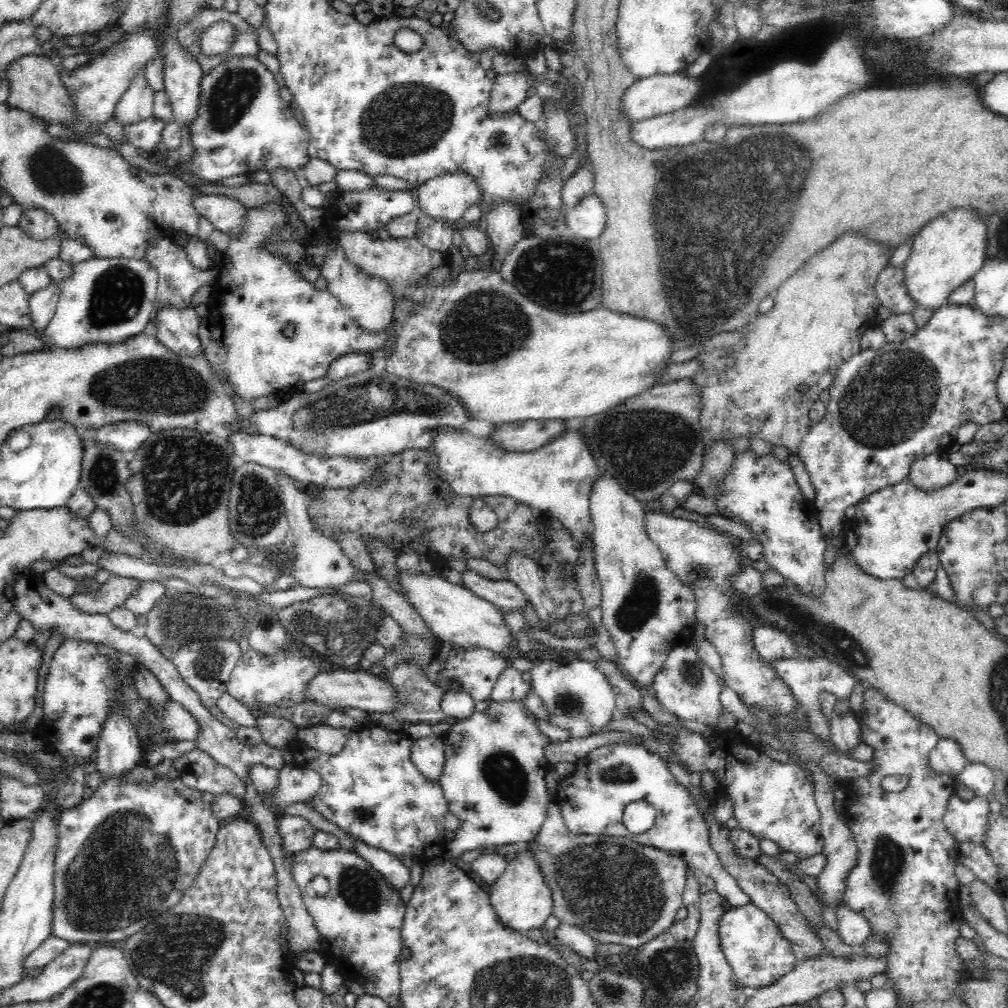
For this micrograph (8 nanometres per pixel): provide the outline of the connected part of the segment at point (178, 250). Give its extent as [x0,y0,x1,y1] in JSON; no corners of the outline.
[146,240,224,310]

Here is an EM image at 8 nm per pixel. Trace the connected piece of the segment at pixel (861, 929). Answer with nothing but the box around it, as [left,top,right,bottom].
[836,901,872,950]

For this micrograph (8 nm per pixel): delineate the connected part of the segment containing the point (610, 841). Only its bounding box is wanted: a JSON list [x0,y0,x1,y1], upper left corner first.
[531,799,687,949]

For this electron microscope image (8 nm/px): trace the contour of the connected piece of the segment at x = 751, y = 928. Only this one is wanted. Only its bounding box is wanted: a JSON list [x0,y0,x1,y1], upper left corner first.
[719,902,798,990]

